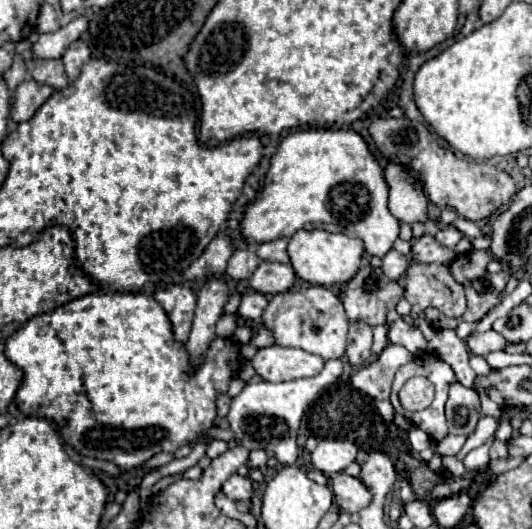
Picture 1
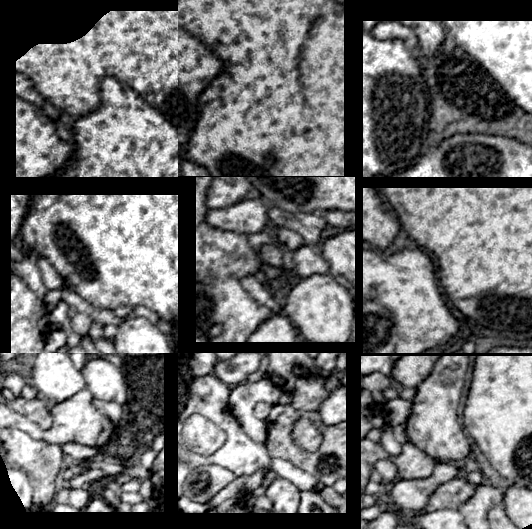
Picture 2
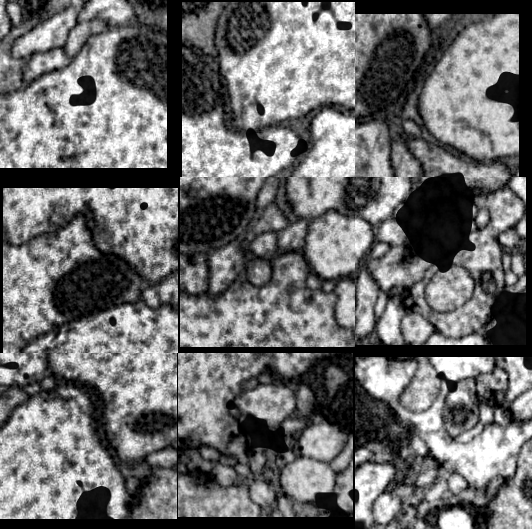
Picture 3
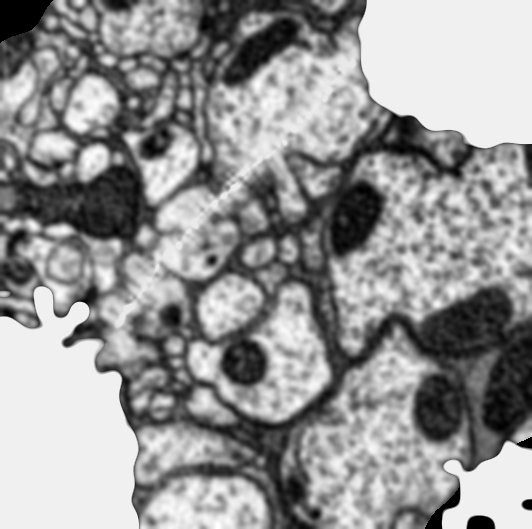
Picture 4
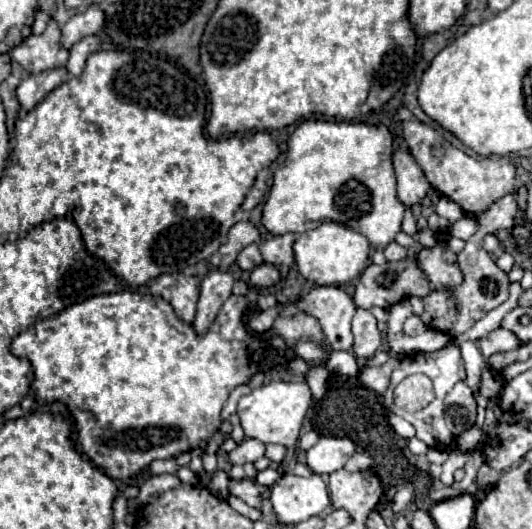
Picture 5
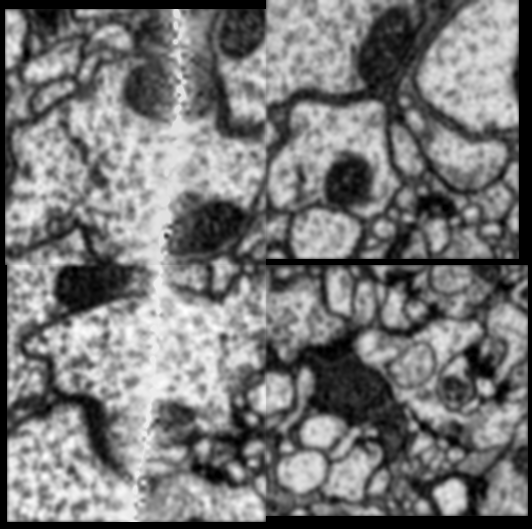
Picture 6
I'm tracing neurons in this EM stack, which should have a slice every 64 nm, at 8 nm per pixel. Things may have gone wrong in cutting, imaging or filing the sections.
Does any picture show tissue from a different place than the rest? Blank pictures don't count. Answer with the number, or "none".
none

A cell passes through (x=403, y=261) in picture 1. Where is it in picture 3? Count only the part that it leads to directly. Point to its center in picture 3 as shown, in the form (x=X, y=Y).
(x=394, y=233)

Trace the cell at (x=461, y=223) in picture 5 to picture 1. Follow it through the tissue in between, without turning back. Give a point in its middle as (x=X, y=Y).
(x=449, y=238)

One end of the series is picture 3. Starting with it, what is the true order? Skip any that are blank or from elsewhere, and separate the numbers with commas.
3, 6, 2, 5, 4, 1

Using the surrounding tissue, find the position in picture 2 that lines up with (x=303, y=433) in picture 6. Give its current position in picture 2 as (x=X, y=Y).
(x=94, y=363)

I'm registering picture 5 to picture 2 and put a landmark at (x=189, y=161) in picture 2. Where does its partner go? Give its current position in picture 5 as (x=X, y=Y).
(x=146, y=282)

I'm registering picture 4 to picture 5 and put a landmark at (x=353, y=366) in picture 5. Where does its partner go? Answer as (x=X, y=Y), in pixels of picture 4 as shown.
(x=131, y=245)

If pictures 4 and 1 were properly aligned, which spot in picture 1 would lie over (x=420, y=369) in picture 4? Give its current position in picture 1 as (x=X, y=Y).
(x=218, y=85)

